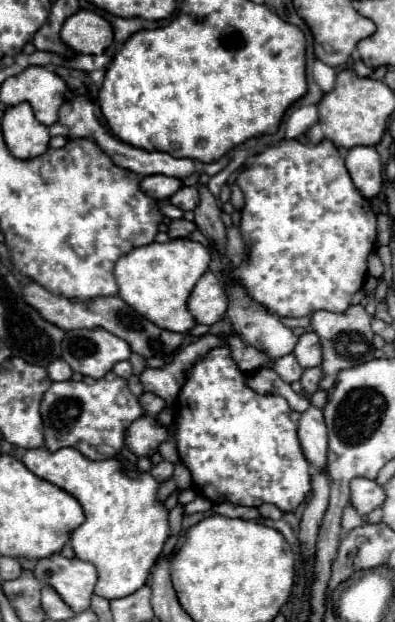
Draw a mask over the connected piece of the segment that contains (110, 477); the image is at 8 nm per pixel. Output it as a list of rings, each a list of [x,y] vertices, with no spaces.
[[[43,447],[31,449],[25,453],[23,463],[37,477],[61,487],[63,491],[67,491],[81,503],[81,507],[85,511],[85,523],[71,533],[71,545],[73,545],[77,559],[93,563],[97,567],[99,579],[95,585],[95,595],[111,601],[111,599],[121,599],[121,597],[131,595],[133,591],[141,589],[147,583],[149,571],[155,565],[157,557],[161,555],[161,549],[169,537],[167,509],[155,497],[159,483],[149,473],[127,471],[119,459],[91,461],[91,459],[85,459],[77,449],[71,449],[71,447],[59,449],[55,453],[49,453]]]

